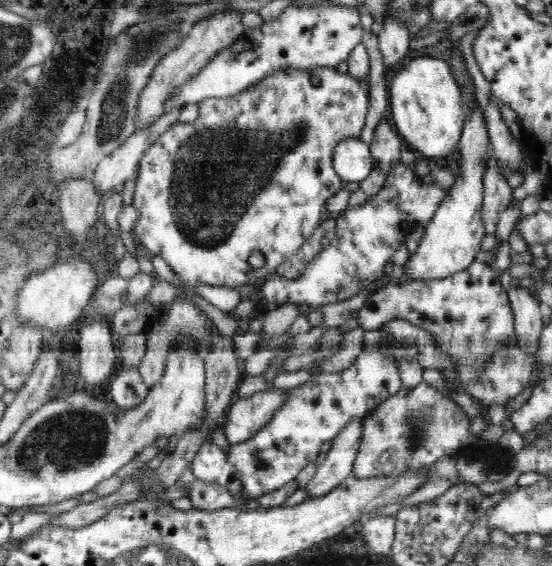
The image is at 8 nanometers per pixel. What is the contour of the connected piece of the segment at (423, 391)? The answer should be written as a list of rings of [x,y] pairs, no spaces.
[[[425,381],[413,388],[403,386],[396,395],[383,401],[375,410],[371,417],[367,416],[363,421],[363,438],[352,469],[353,476],[357,478],[391,474],[398,476],[407,468],[432,477],[434,463],[445,456],[457,461],[469,455],[469,458],[490,463],[490,471],[495,473],[511,471],[508,456],[500,454],[499,443],[481,439],[481,433],[472,434],[469,427],[471,420],[465,409]]]

